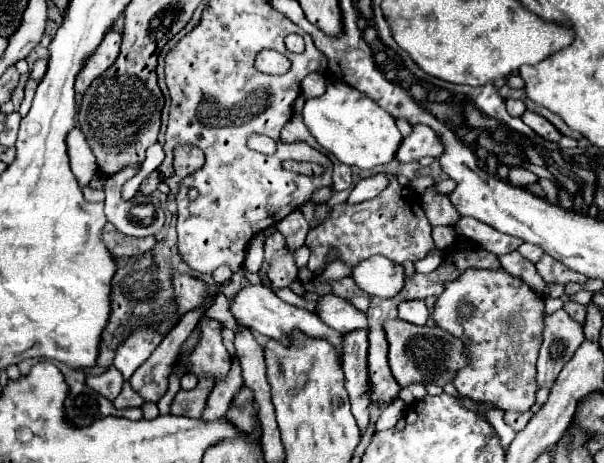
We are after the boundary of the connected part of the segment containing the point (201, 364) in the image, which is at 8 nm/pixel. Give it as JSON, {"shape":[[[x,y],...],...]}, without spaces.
{"shape":[[[210,318],[200,320],[202,338],[194,352],[184,358],[188,372],[194,372],[198,378],[216,376],[216,380],[224,378],[230,370],[230,356],[222,344],[222,324]]]}

